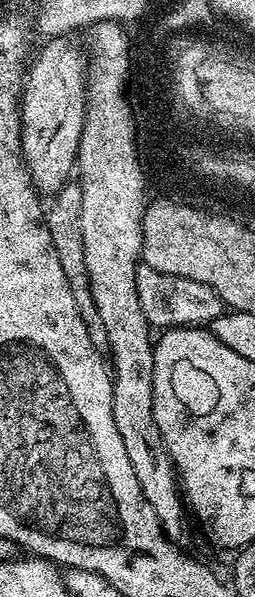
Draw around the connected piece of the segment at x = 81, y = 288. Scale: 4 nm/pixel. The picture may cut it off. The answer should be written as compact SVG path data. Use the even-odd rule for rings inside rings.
M68 181L57 194L50 196L45 207L45 218L53 237L53 249L57 249L61 269L65 269L65 281L69 281L69 289L73 289L77 313L81 313L81 321L85 321L85 329L89 329L93 345L100 349L106 348L105 325L101 325L101 316L97 313L97 304L93 301L93 293L89 287L89 273L85 269L85 241L81 237L81 189L78 182Z

